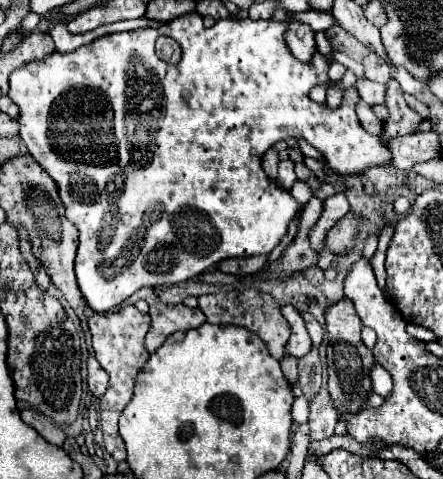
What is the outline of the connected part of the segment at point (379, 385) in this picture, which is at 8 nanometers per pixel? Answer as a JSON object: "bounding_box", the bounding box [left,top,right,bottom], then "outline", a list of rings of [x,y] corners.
{"bounding_box":[372,364,394,396],"outline":[[[376,364],[374,368],[372,368],[372,384],[374,384],[374,392],[376,394],[380,394],[380,396],[388,396],[390,392],[392,392],[392,386],[394,386],[394,380],[392,380],[392,376],[380,366],[380,364]]]}

